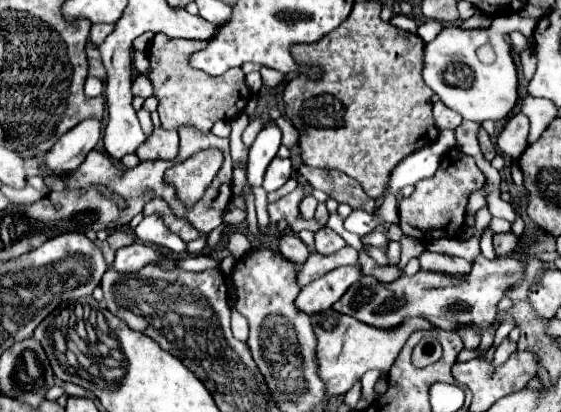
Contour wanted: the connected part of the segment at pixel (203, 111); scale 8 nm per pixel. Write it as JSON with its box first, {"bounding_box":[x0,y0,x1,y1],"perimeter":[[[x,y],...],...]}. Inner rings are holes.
{"bounding_box":[142,34,248,132],"perimeter":[[[156,34],[150,44],[150,70],[142,76],[152,82],[154,96],[158,98],[160,122],[166,130],[178,130],[192,124],[192,128],[198,128],[200,132],[210,132],[216,120],[232,120],[242,114],[248,104],[248,86],[240,68],[226,70],[222,76],[210,76],[202,70],[190,68],[190,56],[206,48],[206,44],[208,40],[182,40],[162,34]]]}

